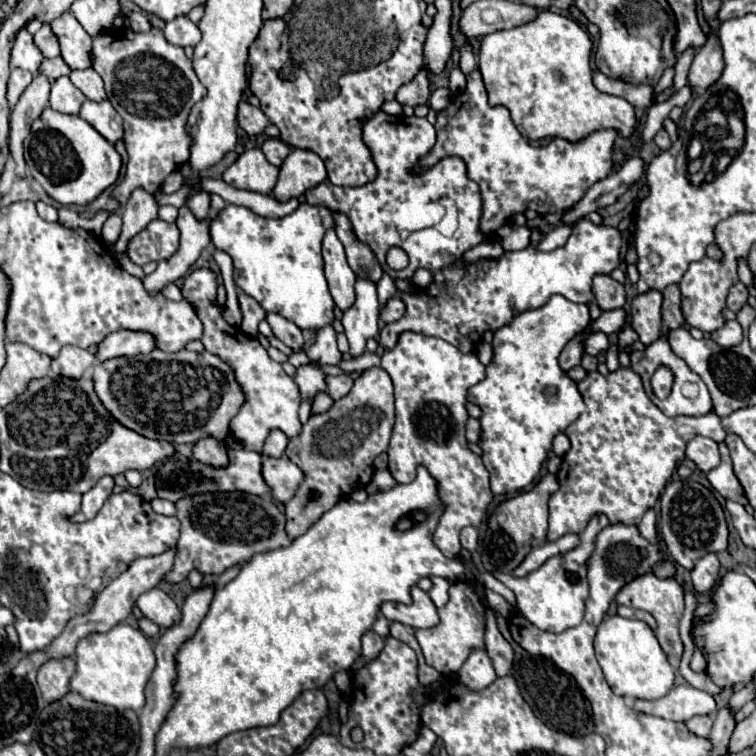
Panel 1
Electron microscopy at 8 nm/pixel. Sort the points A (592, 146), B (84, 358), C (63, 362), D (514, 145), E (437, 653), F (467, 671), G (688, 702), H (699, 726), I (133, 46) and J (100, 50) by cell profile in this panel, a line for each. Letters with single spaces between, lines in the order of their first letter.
A D
B C
E
F
G
H
I J

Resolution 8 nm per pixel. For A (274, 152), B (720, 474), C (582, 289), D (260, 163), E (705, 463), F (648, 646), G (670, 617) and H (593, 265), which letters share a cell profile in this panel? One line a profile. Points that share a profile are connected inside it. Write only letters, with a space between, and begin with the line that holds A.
A
B
C H
D
E
F
G

